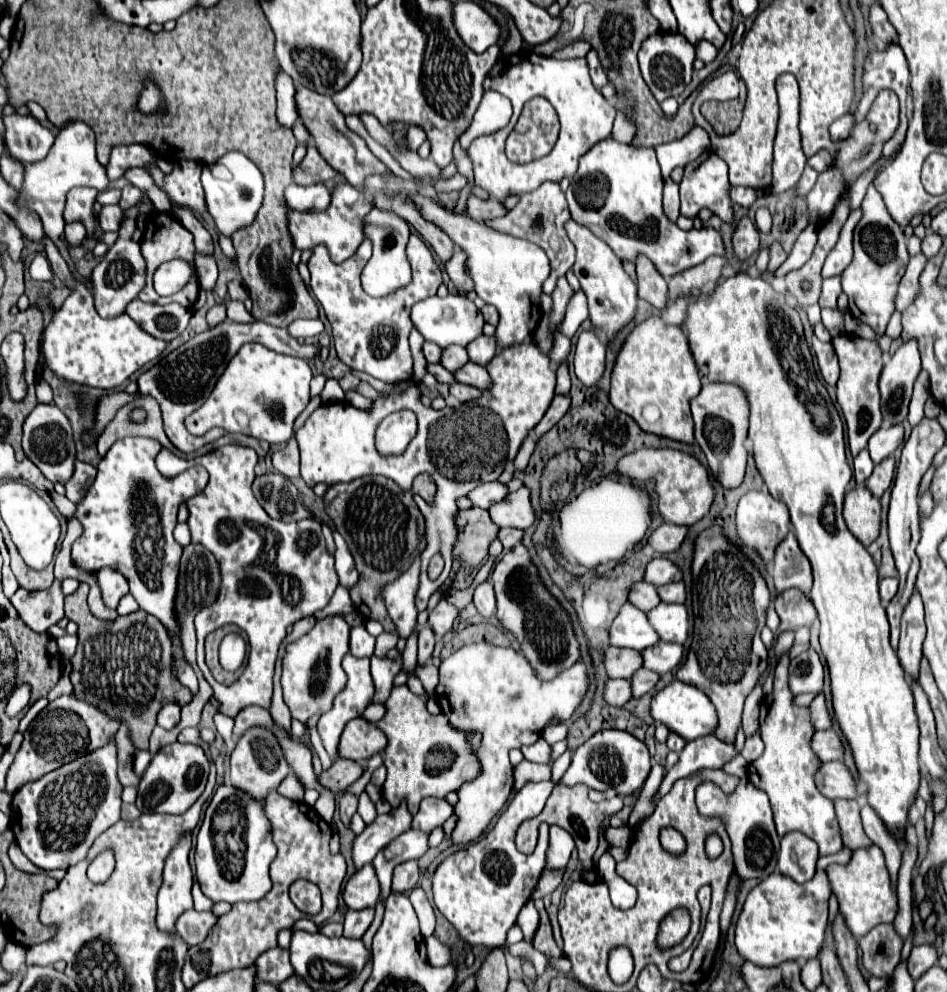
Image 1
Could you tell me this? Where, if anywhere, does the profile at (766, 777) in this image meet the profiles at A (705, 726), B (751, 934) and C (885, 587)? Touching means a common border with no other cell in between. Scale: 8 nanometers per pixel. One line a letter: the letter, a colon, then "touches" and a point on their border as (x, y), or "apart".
A: apart
B: touches (831, 854)
C: apart

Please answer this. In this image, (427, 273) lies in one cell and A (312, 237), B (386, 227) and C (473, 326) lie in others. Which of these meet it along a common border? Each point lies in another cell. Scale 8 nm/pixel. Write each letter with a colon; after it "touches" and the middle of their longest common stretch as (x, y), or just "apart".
A: touches (331, 256)
B: touches (362, 271)
C: touches (413, 304)

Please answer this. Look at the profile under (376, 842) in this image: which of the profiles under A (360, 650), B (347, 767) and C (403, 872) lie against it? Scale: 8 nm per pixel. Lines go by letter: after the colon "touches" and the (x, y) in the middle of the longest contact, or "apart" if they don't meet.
A: apart
B: apart
C: apart

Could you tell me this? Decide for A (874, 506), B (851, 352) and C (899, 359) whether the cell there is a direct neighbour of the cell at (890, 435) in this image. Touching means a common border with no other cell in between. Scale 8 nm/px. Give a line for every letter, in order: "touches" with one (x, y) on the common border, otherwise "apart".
A: apart
B: touches (871, 436)
C: touches (891, 425)

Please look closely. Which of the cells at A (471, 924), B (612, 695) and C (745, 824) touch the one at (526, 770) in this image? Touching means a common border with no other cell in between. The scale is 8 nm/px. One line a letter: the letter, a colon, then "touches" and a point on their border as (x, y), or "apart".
A: touches (533, 781)
B: apart
C: apart

